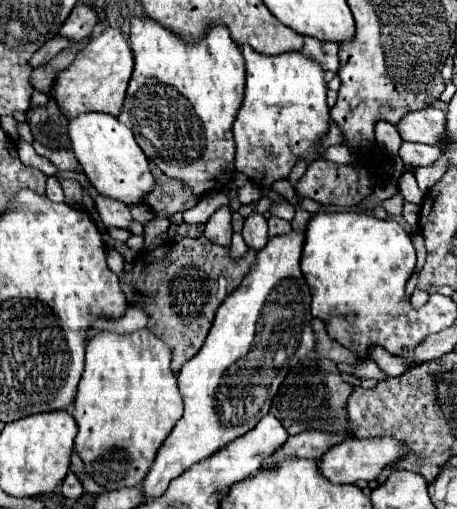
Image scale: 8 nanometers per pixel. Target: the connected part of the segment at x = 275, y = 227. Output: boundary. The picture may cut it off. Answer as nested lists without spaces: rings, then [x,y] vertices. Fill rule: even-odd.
[[[277,216],[269,218],[269,236],[281,236],[281,234],[289,234],[291,224],[287,220],[281,220]]]

